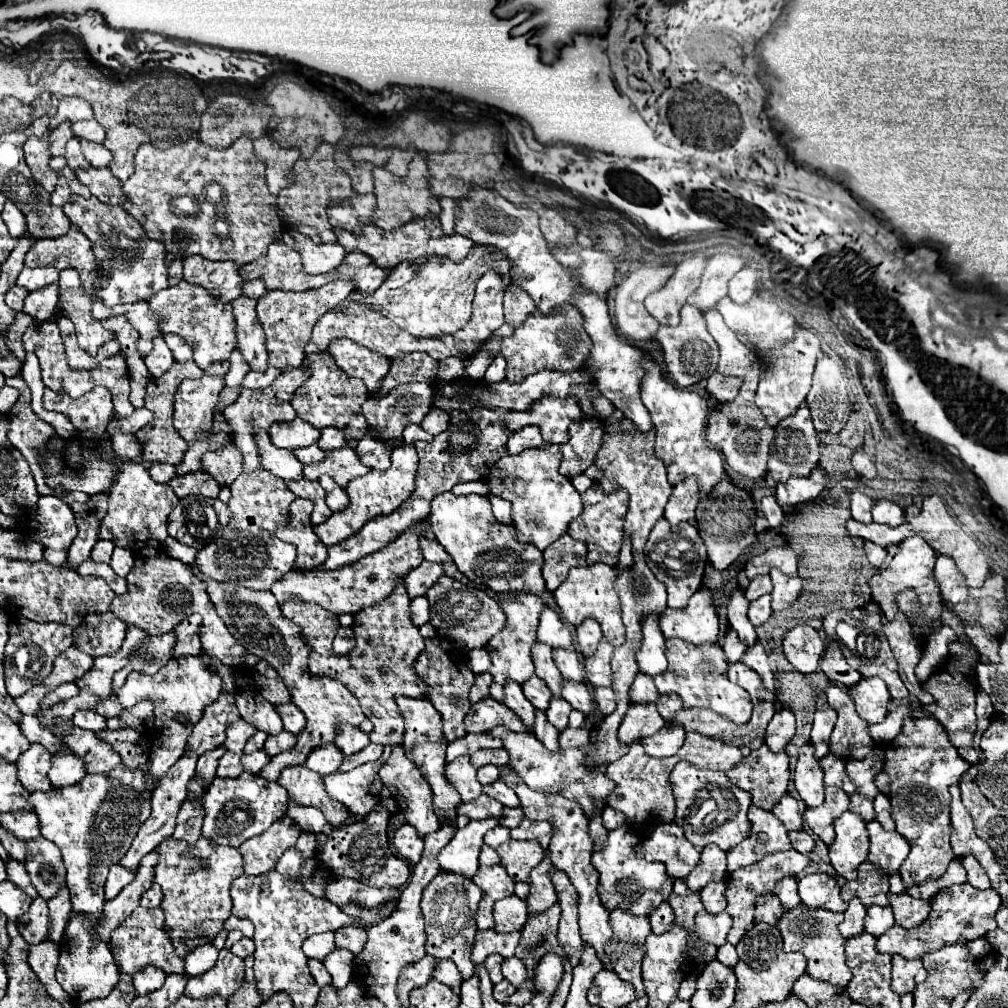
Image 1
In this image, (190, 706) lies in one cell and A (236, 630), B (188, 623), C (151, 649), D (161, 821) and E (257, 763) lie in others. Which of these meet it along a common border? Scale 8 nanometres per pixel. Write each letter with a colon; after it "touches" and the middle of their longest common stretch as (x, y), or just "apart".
A: apart
B: touches (188, 655)
C: touches (143, 673)
D: touches (170, 767)
E: apart

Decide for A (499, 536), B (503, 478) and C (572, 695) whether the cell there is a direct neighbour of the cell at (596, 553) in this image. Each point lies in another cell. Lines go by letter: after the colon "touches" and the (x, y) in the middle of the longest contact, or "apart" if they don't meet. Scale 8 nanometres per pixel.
A: apart
B: touches (578, 515)
C: apart

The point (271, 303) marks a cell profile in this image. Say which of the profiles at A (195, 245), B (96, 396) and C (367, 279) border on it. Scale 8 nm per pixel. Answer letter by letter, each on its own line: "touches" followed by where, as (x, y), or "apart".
A: apart
B: apart
C: touches (346, 279)

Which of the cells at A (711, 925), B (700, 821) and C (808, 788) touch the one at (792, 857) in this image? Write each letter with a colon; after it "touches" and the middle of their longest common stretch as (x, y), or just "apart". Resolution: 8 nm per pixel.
A: touches (730, 925)
B: apart
C: apart

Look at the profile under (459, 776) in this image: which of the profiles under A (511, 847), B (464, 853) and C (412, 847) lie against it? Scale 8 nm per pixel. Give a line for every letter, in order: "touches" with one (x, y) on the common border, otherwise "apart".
A: apart
B: apart
C: apart

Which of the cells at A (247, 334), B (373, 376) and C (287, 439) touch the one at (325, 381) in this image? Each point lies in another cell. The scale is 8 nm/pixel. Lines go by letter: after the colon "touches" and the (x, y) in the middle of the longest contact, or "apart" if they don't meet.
A: apart
B: touches (349, 374)
C: touches (307, 422)

